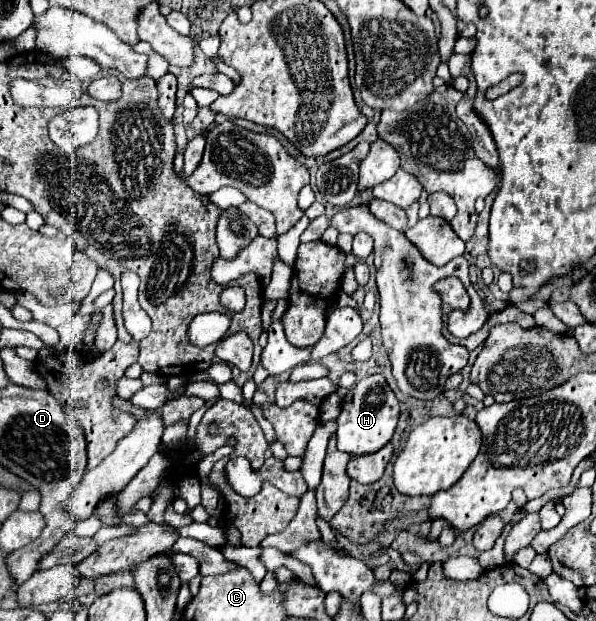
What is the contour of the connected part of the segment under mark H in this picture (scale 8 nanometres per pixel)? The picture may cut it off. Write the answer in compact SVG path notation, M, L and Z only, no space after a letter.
M383 375L363 377L343 401L343 411L337 419L337 449L349 455L369 455L387 445L393 437L399 419L399 401L385 383Z

